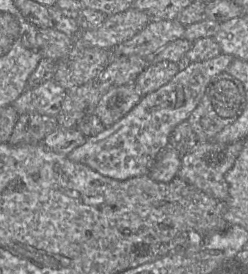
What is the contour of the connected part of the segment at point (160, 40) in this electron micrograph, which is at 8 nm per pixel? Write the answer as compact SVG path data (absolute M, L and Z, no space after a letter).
M176 19L150 20L140 32L113 49L114 58L127 55L151 58L167 44L183 38L185 29Z

